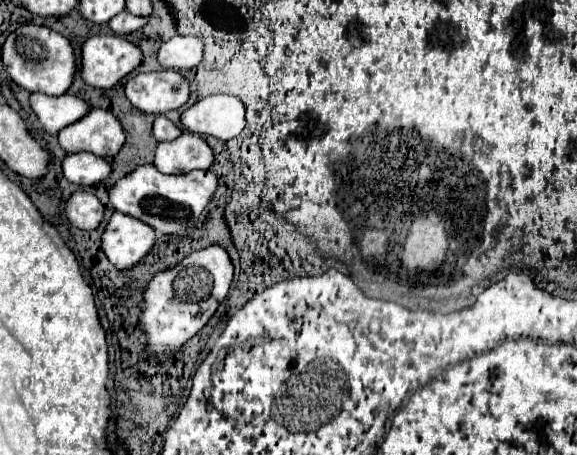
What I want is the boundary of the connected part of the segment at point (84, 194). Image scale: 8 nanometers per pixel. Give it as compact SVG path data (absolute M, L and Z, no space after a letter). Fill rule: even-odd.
M76 191L70 195L70 199L64 205L64 213L70 225L76 229L92 231L98 227L104 215L104 205L94 193L88 191Z

